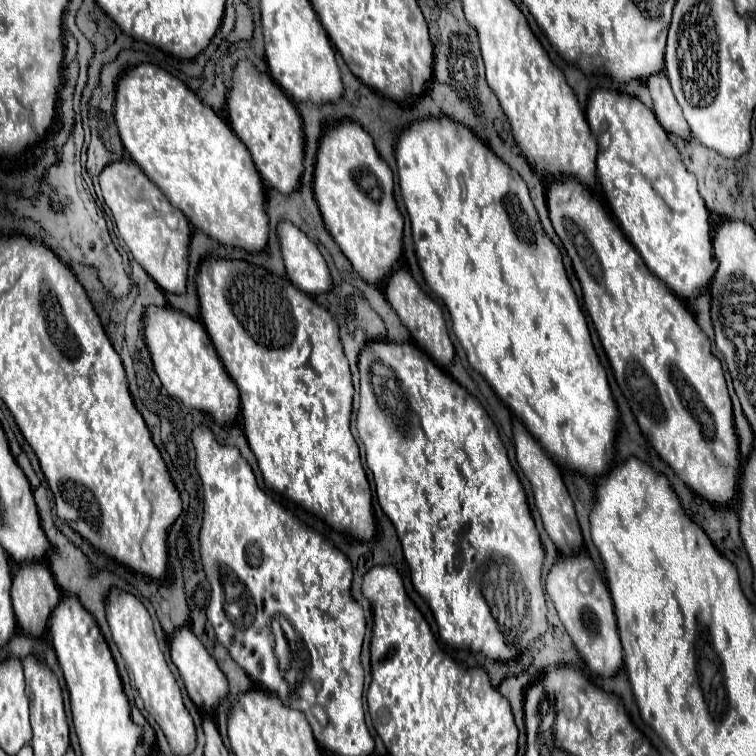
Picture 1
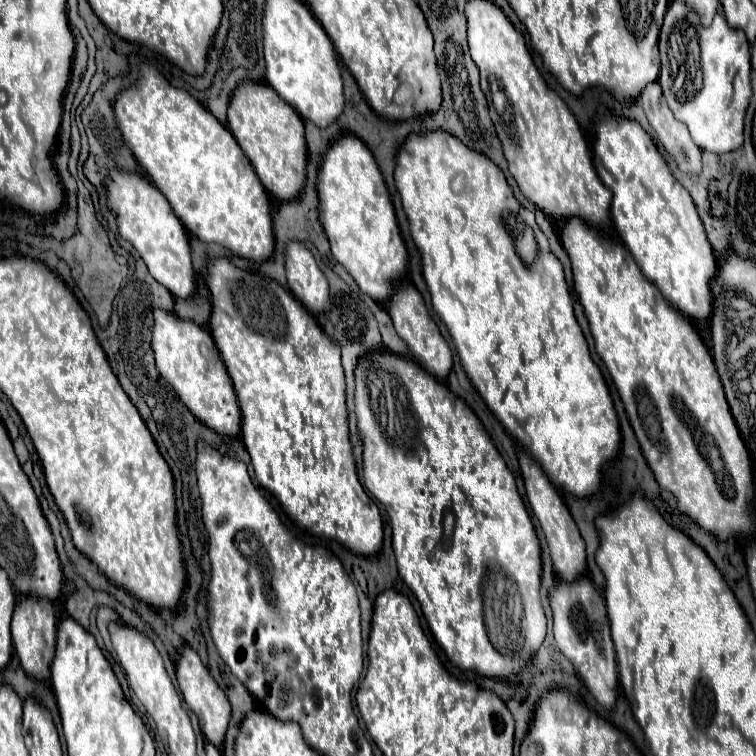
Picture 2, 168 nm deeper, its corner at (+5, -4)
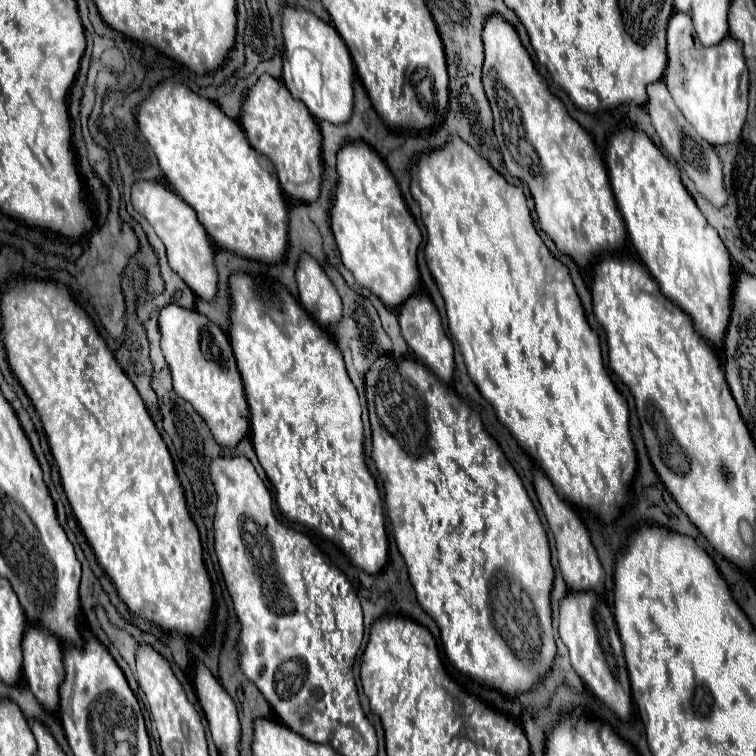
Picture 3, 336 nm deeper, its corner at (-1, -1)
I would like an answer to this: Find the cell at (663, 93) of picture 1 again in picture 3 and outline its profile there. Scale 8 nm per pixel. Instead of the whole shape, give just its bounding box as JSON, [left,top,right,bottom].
[646,80,726,208]

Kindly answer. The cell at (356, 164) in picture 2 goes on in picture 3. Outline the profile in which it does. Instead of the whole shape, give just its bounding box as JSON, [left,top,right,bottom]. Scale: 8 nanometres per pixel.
[330,142,422,308]

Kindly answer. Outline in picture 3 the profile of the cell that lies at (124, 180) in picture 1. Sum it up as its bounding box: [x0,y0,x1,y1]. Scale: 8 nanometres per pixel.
[132,180,218,302]

